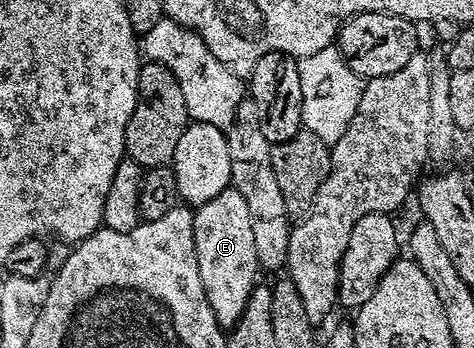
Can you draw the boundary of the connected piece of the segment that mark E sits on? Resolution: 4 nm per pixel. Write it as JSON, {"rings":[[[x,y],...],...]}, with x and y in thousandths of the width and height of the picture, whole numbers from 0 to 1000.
{"rings":[[[475,540],[454,557],[445,580],[422,589],[409,606],[407,707],[432,865],[458,917],[460,943],[489,945],[544,813],[542,782],[546,784],[538,670],[530,661],[530,612],[521,606],[521,580],[513,580],[513,557],[504,557],[500,540]]]}

